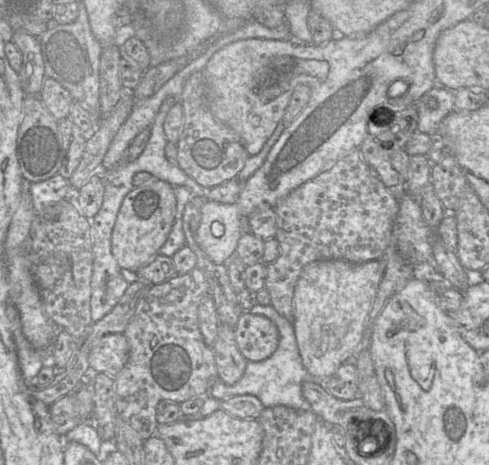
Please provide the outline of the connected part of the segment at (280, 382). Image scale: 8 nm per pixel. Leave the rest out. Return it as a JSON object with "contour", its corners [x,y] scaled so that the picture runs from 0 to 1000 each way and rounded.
{"contour":[[[521,656],[509,669],[513,675],[534,677],[552,686],[571,712],[571,740],[564,755],[538,776],[505,776],[503,791],[493,815],[476,828],[460,826],[452,815],[440,819],[425,839],[425,847],[454,862],[481,849],[519,849],[542,875],[579,871],[599,880],[638,882],[636,871],[618,847],[618,826],[638,819],[644,811],[634,806],[618,781],[607,744],[605,720],[597,695],[575,680],[556,656]]]}

